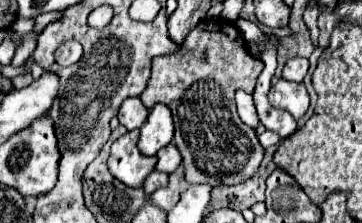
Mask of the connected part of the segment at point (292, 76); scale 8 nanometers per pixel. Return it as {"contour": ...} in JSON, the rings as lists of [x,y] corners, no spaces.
{"contour":[[[290,58],[282,70],[282,76],[290,82],[302,82],[302,78],[306,76],[308,72],[308,58]]]}

